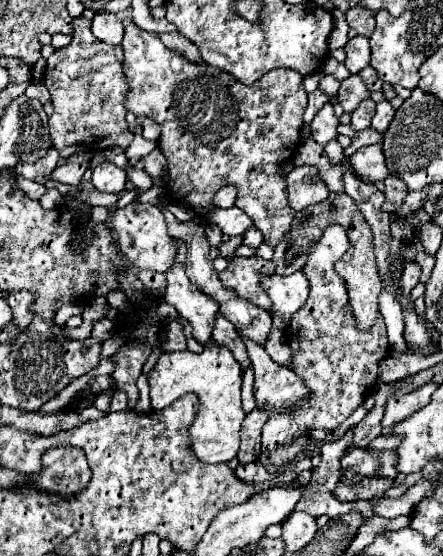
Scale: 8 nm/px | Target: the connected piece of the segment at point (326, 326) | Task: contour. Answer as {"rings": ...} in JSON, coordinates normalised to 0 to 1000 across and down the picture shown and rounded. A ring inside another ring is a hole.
{"rings":[[[767,403],[740,406],[722,432],[695,450],[682,489],[695,496],[700,532],[691,547],[659,568],[655,586],[646,590],[646,612],[659,629],[655,662],[686,683],[700,709],[673,719],[659,734],[632,745],[614,745],[596,763],[587,831],[596,831],[609,813],[664,799],[695,773],[749,773],[777,759],[826,719],[826,712],[835,712],[849,694],[858,651],[880,637],[862,565],[853,565],[849,583],[826,597],[808,594],[799,583],[804,572],[790,558],[786,522],[777,514],[777,504],[754,489],[754,471],[781,450],[786,424]]]}

